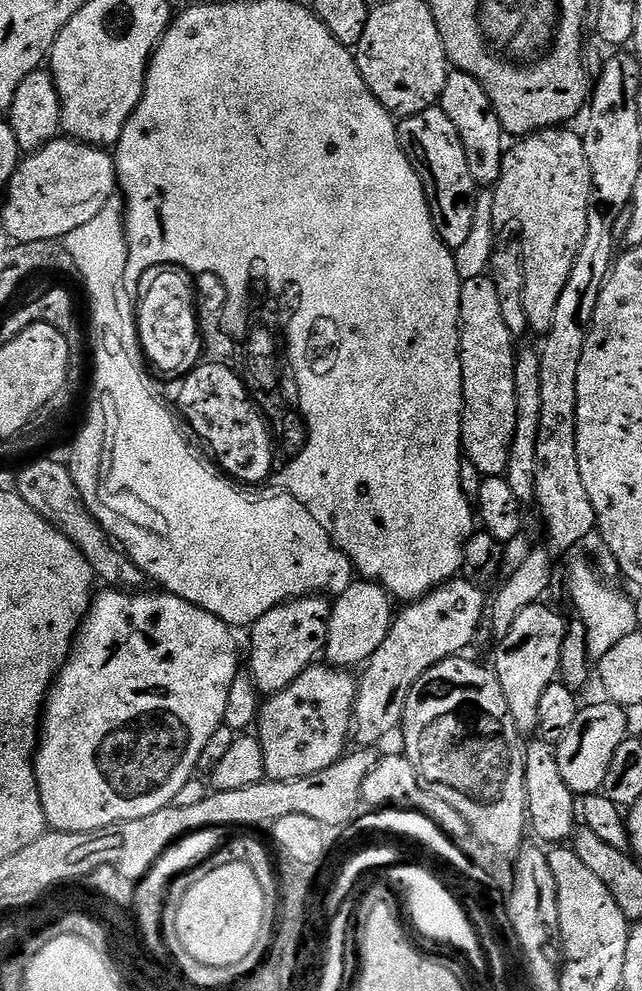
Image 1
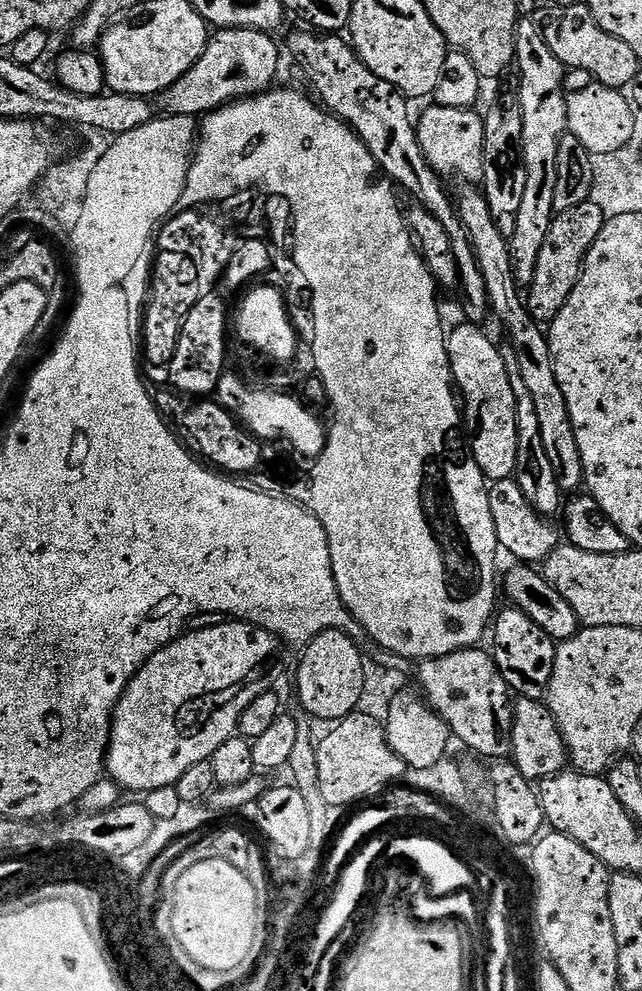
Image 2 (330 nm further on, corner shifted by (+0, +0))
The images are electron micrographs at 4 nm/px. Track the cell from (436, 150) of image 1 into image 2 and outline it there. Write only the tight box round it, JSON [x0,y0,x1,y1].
[415,107,484,181]

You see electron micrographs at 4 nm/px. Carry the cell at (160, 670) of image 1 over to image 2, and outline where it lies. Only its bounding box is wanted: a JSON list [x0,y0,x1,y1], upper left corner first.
[107,618,282,794]

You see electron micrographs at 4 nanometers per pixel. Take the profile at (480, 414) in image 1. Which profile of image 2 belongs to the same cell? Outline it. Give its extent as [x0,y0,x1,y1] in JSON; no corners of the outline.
[446,323,519,482]

